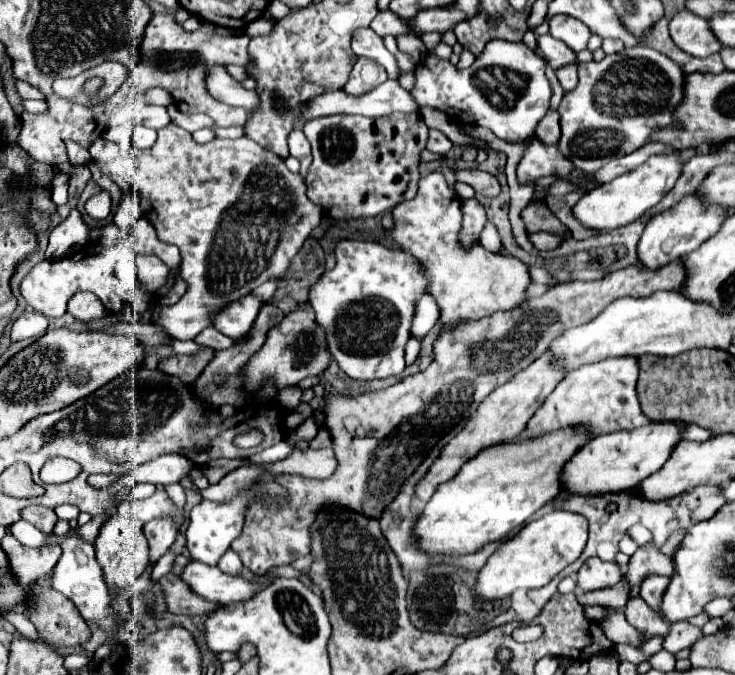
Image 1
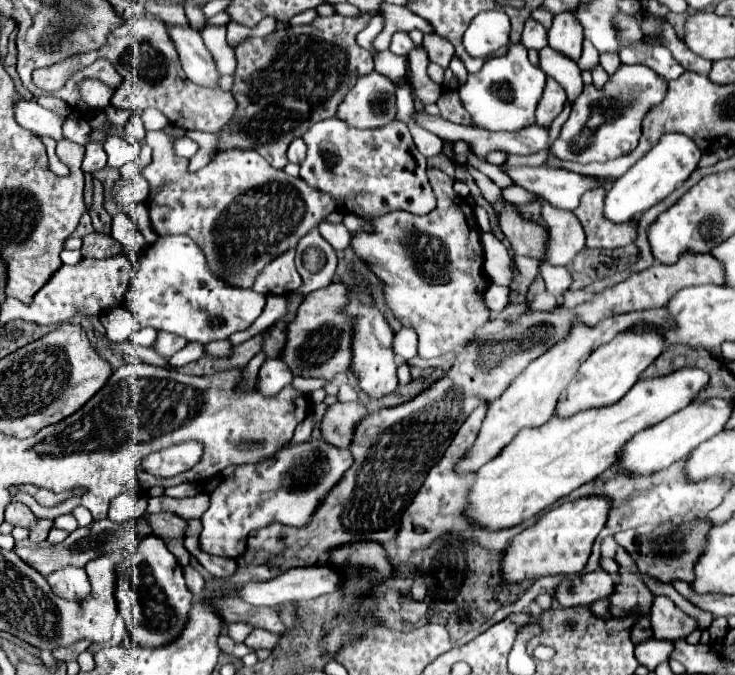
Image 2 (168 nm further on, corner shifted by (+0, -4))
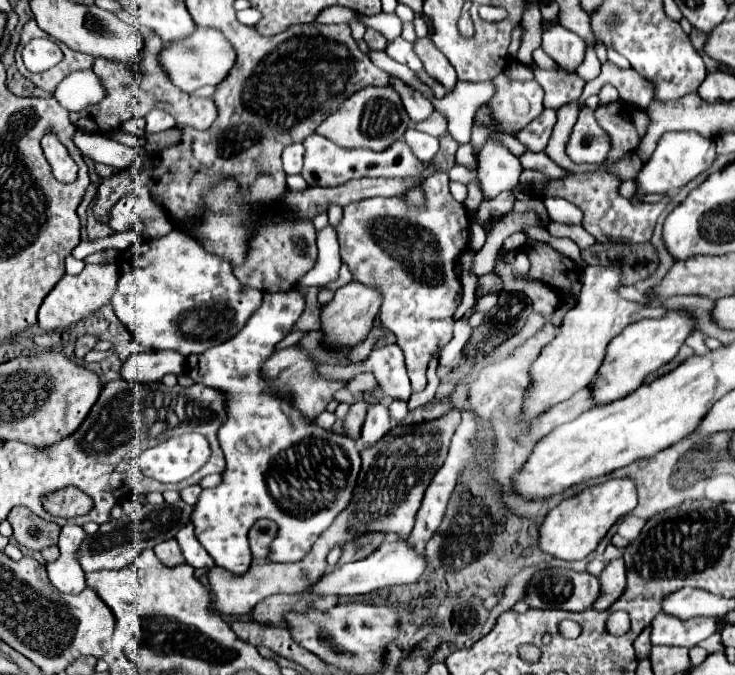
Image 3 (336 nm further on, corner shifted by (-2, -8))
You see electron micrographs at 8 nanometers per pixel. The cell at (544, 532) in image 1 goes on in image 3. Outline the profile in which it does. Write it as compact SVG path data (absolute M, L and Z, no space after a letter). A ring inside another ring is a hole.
M623 478L623 480L607 480L603 484L585 488L577 496L563 500L557 508L553 508L545 516L539 528L537 544L541 552L567 562L587 558L597 548L607 530L617 522L617 518L629 514L635 508L637 504L635 498L637 498L635 484L629 478Z

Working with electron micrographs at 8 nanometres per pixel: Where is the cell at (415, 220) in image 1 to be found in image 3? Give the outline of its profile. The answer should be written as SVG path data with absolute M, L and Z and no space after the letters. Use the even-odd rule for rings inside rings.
M435 172L429 178L425 178L423 180L423 190L425 190L425 196L427 196L427 204L421 206L421 208L409 208L409 206L405 206L405 202L401 198L367 198L367 200L355 202L355 204L347 204L343 208L343 220L337 226L337 236L339 236L339 244L341 244L341 260L349 264L349 270L351 270L353 278L357 278L365 286L371 286L371 288L379 290L381 296L383 296L383 316L379 312L379 318L397 336L397 344L405 352L405 362L407 362L407 370L409 370L413 392L419 392L419 390L425 388L425 384L427 384L427 366L429 366L433 354L443 350L443 346L453 338L453 326L455 326L453 316L455 316L455 312L459 308L459 298L461 298L461 292L463 292L463 284L455 276L455 266L457 266L457 260L461 258L461 254L469 250L469 224L471 224L467 208L451 196L451 192L449 192L449 176L445 172Z

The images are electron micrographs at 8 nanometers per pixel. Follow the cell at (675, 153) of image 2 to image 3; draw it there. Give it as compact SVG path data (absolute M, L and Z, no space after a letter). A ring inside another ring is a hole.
M691 132L663 134L653 156L641 166L641 170L635 176L637 184L635 200L641 200L645 194L669 194L683 188L687 182L691 182L695 176L707 170L713 160L715 160L715 142L711 142L709 138L699 138L699 134Z

